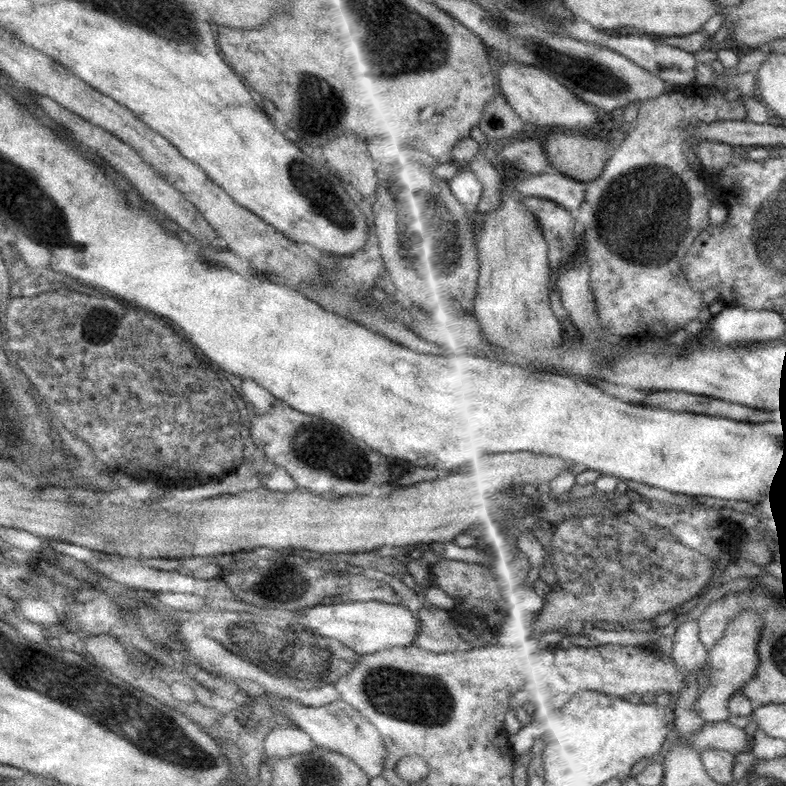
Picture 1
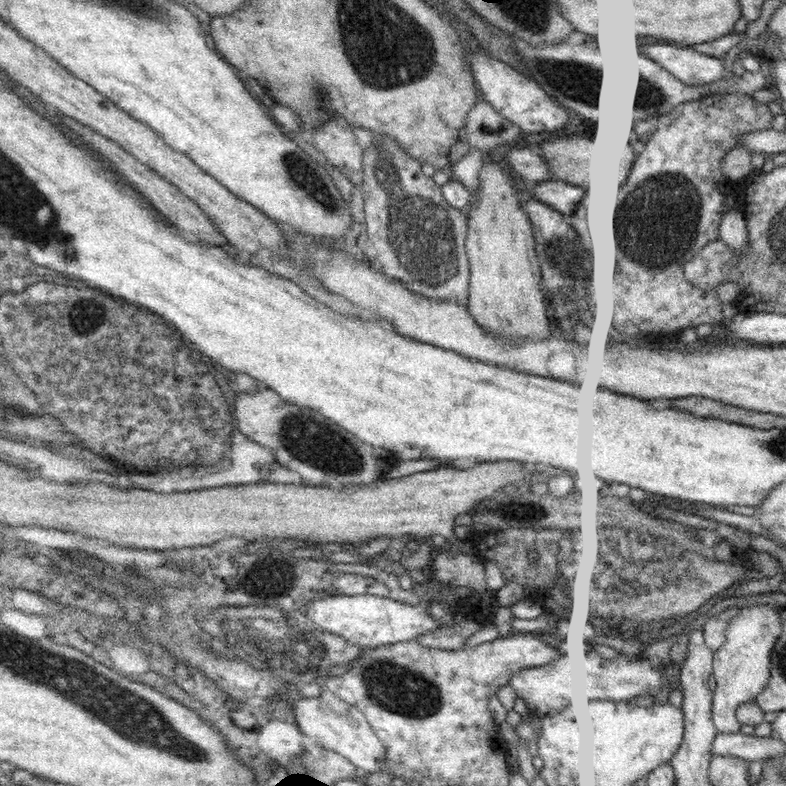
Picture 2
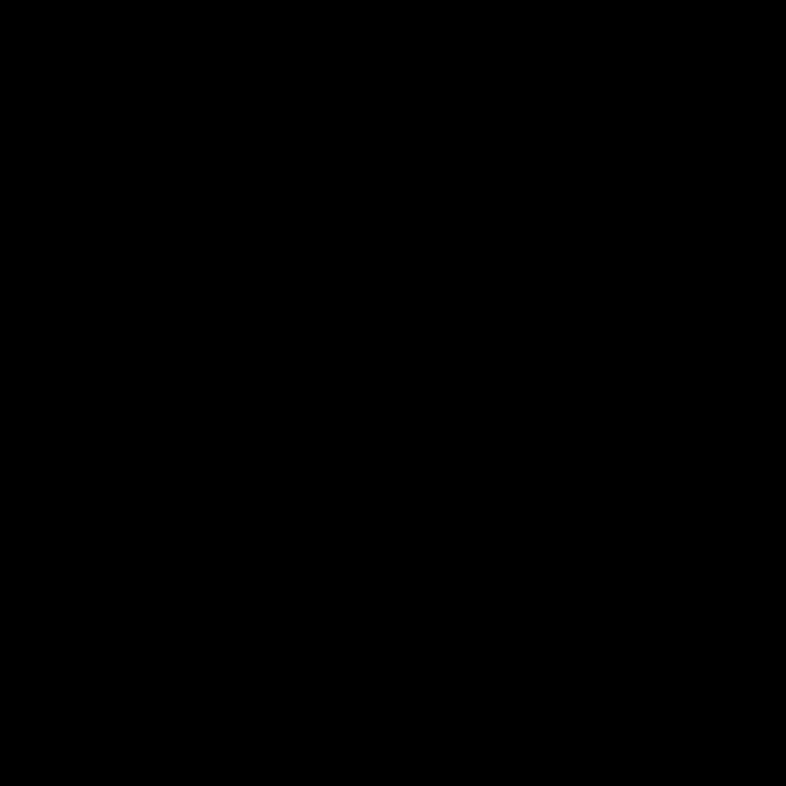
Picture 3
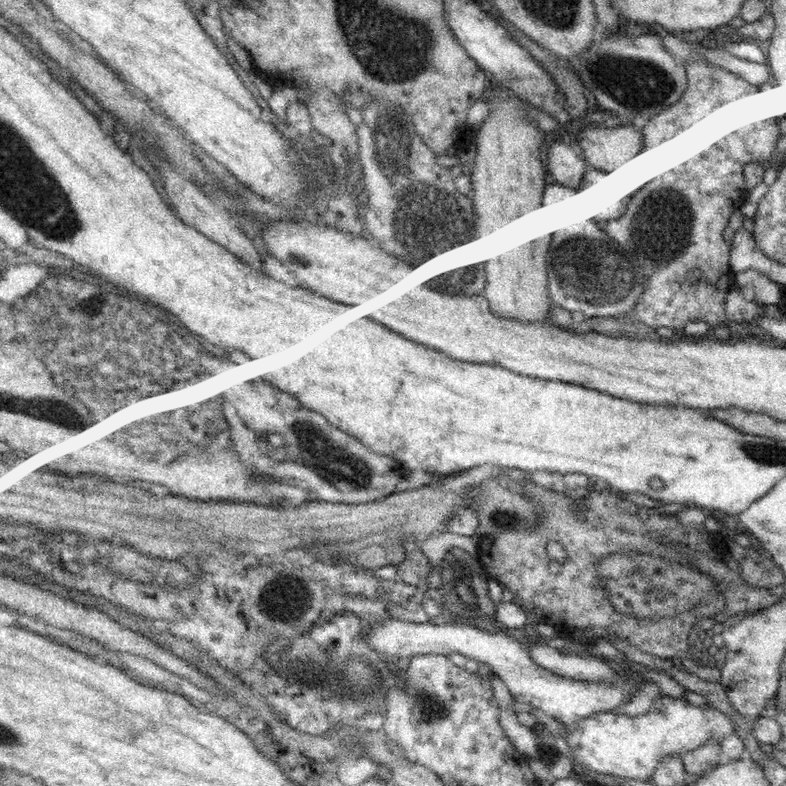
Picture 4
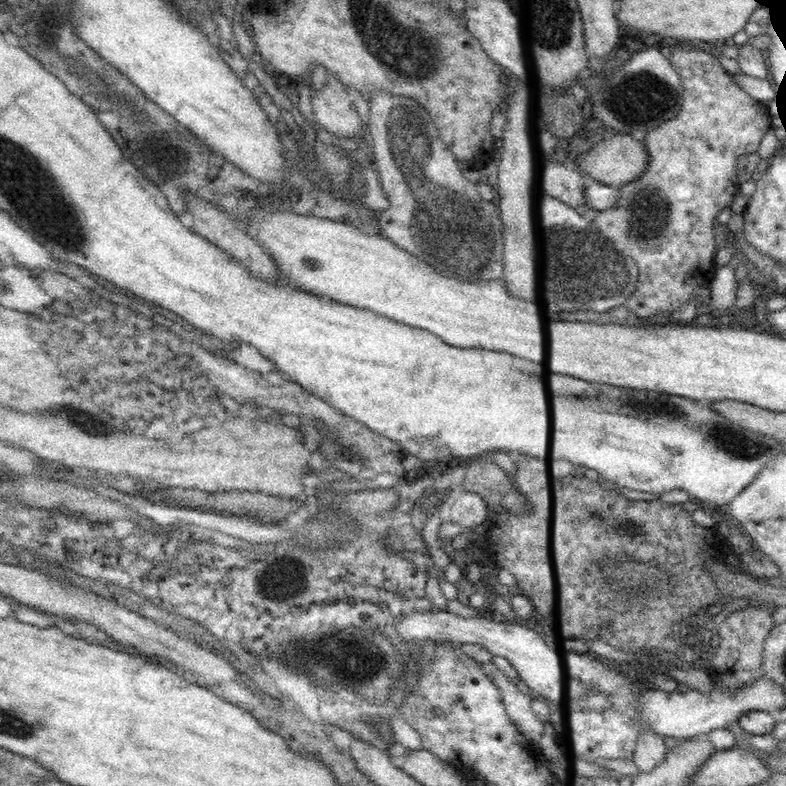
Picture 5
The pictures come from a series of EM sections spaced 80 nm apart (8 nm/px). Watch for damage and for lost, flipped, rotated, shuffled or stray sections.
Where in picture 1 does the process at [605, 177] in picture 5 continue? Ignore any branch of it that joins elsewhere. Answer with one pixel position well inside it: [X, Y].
[581, 157]

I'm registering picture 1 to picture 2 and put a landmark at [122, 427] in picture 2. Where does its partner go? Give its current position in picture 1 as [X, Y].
[133, 434]

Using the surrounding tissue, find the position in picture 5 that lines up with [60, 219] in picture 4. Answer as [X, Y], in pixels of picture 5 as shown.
[71, 233]

